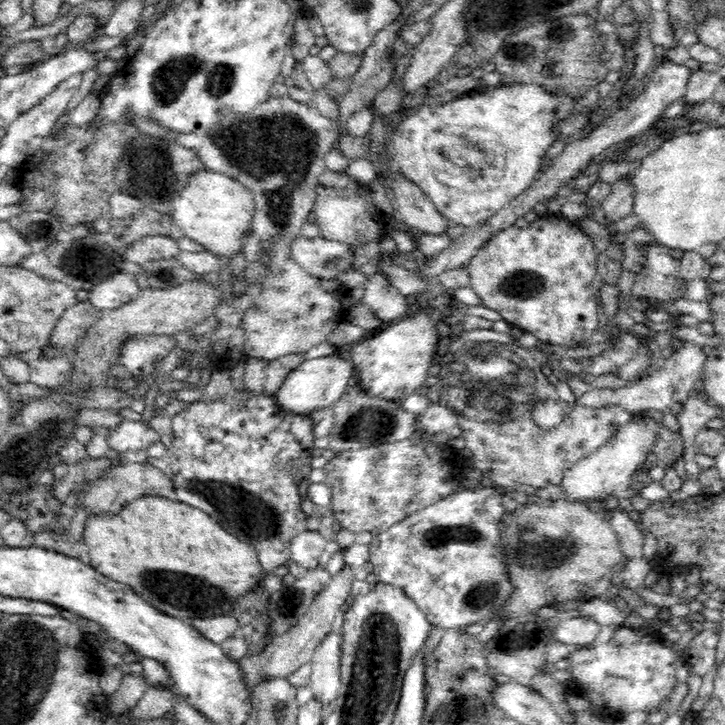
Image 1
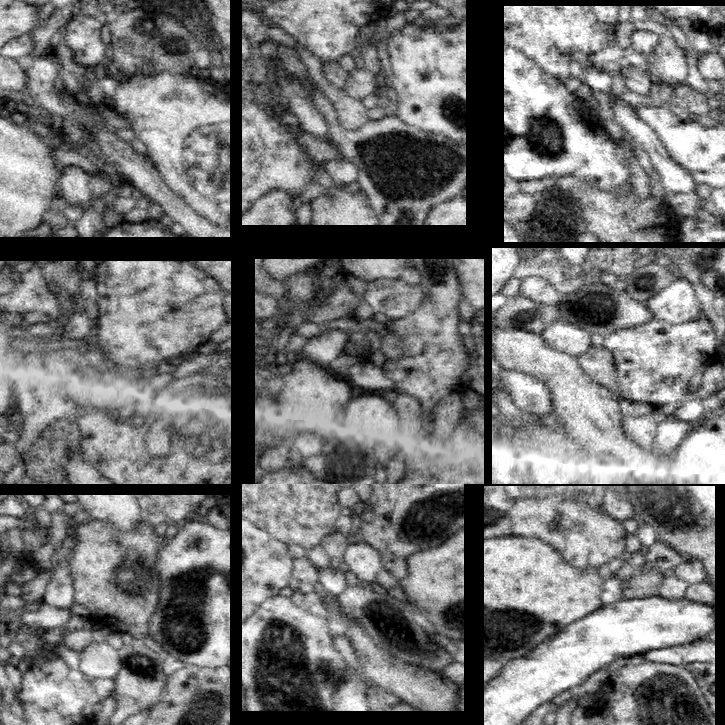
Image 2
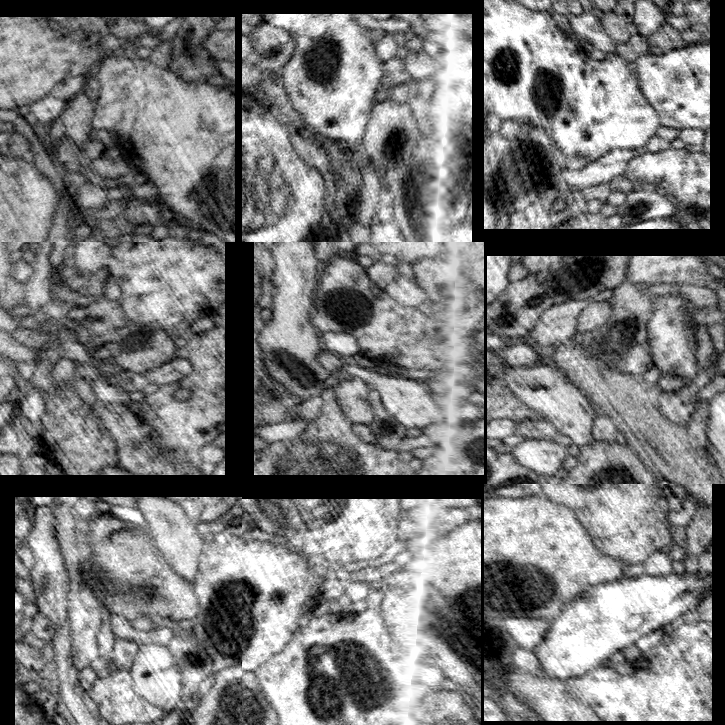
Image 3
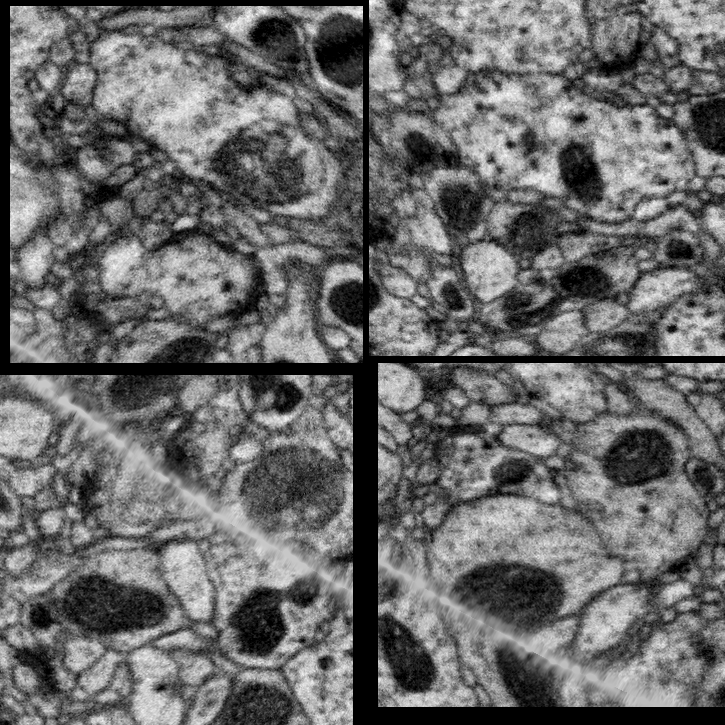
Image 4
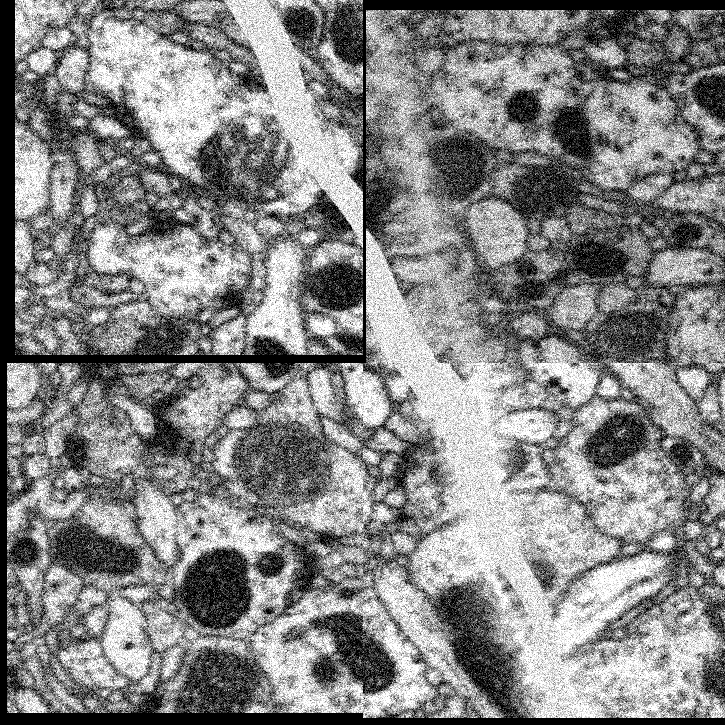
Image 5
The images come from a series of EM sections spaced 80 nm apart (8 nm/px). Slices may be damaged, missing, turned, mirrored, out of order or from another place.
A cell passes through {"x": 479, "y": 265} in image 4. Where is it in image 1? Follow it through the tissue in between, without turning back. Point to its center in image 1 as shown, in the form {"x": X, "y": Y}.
{"x": 212, "y": 211}

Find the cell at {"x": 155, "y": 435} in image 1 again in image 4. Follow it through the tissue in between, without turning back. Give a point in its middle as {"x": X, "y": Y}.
{"x": 535, "y": 440}

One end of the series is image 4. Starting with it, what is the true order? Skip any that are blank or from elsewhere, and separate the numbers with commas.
4, 5, 3, 2, 1

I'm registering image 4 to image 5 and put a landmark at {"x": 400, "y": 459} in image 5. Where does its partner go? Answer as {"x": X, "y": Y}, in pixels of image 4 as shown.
{"x": 432, "y": 436}

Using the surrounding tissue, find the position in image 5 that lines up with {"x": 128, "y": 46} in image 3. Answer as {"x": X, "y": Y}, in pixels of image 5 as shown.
{"x": 120, "y": 3}

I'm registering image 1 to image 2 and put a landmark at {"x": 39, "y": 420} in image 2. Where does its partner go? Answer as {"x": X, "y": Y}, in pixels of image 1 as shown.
{"x": 669, "y": 410}

